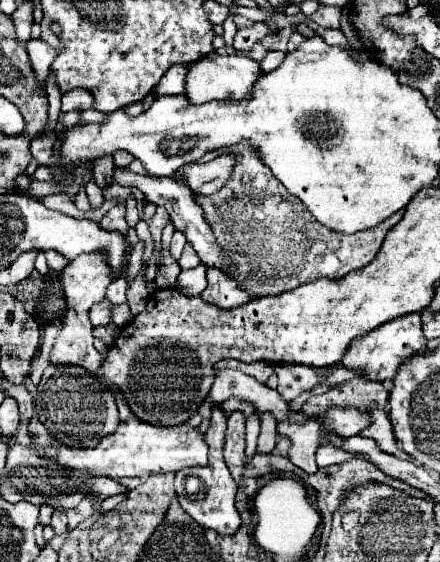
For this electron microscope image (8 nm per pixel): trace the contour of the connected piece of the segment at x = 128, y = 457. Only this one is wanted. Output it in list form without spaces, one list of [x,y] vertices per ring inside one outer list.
[[[129,418],[129,422],[121,422],[119,430],[105,438],[101,446],[93,450],[81,448],[37,448],[45,458],[61,462],[73,470],[87,472],[93,476],[145,476],[145,474],[161,474],[161,472],[179,472],[191,466],[207,466],[207,442],[205,434],[199,428],[189,424],[165,428],[165,426],[145,426],[145,422],[137,422],[137,418]]]

